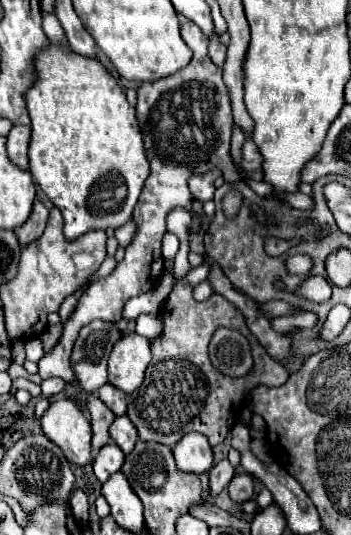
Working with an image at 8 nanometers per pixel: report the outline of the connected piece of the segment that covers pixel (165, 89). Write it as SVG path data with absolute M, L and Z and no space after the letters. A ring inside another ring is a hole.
M185 20L181 24L181 38L193 50L191 62L177 70L173 76L145 82L137 90L137 122L145 142L145 154L149 160L149 178L141 190L139 202L133 212L133 220L137 222L137 236L133 244L125 250L125 260L117 264L117 268L97 282L93 282L85 294L81 296L73 316L63 328L63 338L59 344L43 356L37 366L42 379L61 377L65 382L73 384L75 374L69 368L71 348L77 340L79 328L93 320L105 322L119 322L123 304L139 294L145 294L153 288L155 274L157 278L163 272L163 256L161 256L161 238L165 234L165 218L167 214L181 206L193 214L193 222L189 226L189 234L199 232L201 220L193 210L193 196L189 192L187 180L195 174L205 174L213 168L219 168L227 180L239 178L231 156L229 156L229 142L233 134L233 116L231 116L231 102L229 92L223 84L223 68L215 66L207 54L207 36L191 22Z

